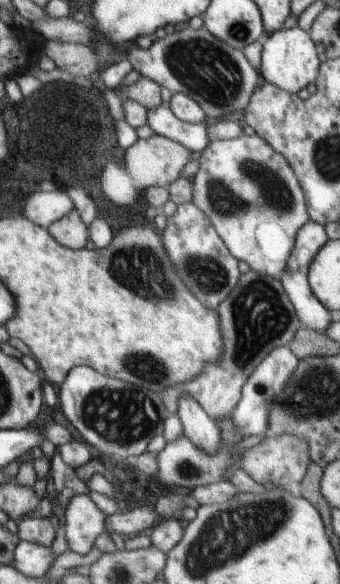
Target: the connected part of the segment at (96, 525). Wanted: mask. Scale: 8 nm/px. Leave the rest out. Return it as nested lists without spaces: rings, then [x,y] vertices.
[[[77,494],[70,499],[65,517],[69,548],[80,555],[86,555],[92,549],[96,537],[106,531],[107,515],[89,494]]]

